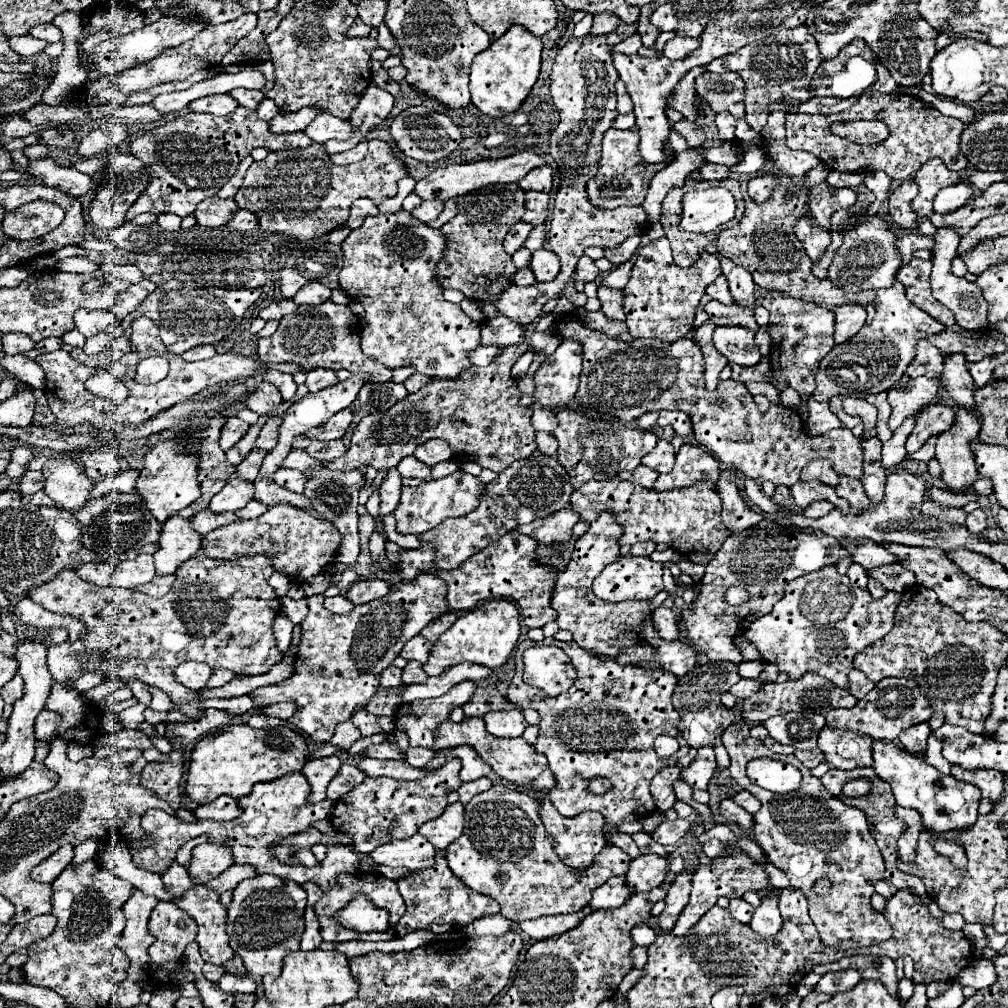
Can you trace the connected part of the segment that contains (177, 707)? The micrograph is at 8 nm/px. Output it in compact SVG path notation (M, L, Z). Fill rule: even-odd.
M197 554L197 556L189 558L189 560L177 570L177 574L175 574L177 580L175 580L171 592L169 592L167 596L163 596L163 598L151 598L151 596L141 594L141 592L137 592L137 590L123 590L123 588L117 588L117 586L99 588L99 586L89 584L89 582L85 582L83 578L79 578L77 572L71 570L71 568L63 568L63 570L61 570L55 578L51 578L49 582L31 588L31 590L27 592L27 598L31 598L33 602L41 604L43 608L49 608L51 612L65 612L65 614L77 616L77 618L79 618L81 622L85 622L85 626L87 626L87 636L85 636L85 640L81 640L81 642L77 642L77 644L63 642L63 644L57 644L57 646L53 646L53 648L47 648L47 652L49 652L49 654L47 654L47 662L49 662L49 672L51 672L51 676L53 676L53 682L61 682L63 686L67 686L67 682L69 682L69 688L75 688L77 692L87 692L87 690L91 690L93 686L97 686L97 684L101 684L101 682L105 680L105 666L107 666L107 678L109 678L109 676L111 676L111 678L123 678L123 680L137 678L137 680L141 680L141 682L145 682L145 684L149 684L149 686L155 686L155 688L163 690L163 692L171 698L173 708L171 708L169 712L183 712L183 714L189 716L189 720L199 720L199 718L203 718L203 714L205 714L205 710L199 708L199 704L201 704L203 700L197 696L197 692L193 692L193 690L177 684L173 672L175 672L175 668L177 668L179 664L183 664L183 662L187 662L187 660L195 660L195 662L207 664L207 666L213 668L213 670L215 670L215 668L227 668L227 670L231 670L231 672L265 674L273 664L277 664L277 662L281 660L281 652L275 648L275 636L273 636L273 630L271 630L273 620L275 620L277 612L281 610L281 602L279 602L279 598L275 596L275 590L273 590L271 586L267 586L267 578L269 578L271 574L273 574L271 562L269 562L267 556L261 556L261 554L257 554L257 556L241 556L241 560L237 560L237 562L217 562L217 560L209 560L207 556ZM75 650L101 650L101 652L103 652L103 662L101 662L93 672L85 672L85 674L73 678L73 674L75 674Z

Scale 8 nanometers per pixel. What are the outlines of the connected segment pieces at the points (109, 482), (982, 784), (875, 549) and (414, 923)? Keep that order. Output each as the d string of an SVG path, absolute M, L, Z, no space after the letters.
M125 470L117 476L109 476L109 478L101 480L99 484L95 484L91 496L101 496L105 492L135 492L139 474L141 474L139 470Z
M953 766L951 774L957 780L963 780L963 782L969 782L969 784L977 786L981 790L981 798L991 800L991 804L995 804L1001 798L1001 792L1003 792L1003 776L1001 776L1001 772L989 772L989 770L965 772L963 768Z
M865 540L861 544L857 544L857 542L845 542L845 548L853 550L853 562L861 564L865 570L897 562L897 558L891 552L885 552L885 548L881 548L873 540Z
M437 854L435 864L431 868L425 868L421 872L411 872L411 876L401 878L401 882L397 882L397 886L407 904L405 916L401 916L401 920L395 924L397 936L405 936L415 930L429 930L435 934L453 932L453 930L461 930L465 924L469 924L469 920L499 912L499 904L493 898L473 892L465 886L449 870L447 860L441 854Z

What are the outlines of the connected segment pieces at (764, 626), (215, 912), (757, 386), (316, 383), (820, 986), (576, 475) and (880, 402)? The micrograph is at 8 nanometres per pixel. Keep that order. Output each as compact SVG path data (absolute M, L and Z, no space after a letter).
M827 566L819 572L805 574L801 578L791 580L785 586L783 598L773 606L773 610L755 620L749 630L745 632L745 638L755 644L755 648L761 652L761 658L765 662L771 662L779 668L779 672L787 674L789 680L799 680L807 672L815 672L827 680L831 680L835 686L849 690L849 672L853 670L853 658L855 654L863 652L869 644L883 638L893 628L893 616L897 610L897 604L901 600L899 592L887 592L885 598L873 600L867 590L853 588L849 584L847 576L841 576L835 566Z
M195 884L189 892L177 902L181 910L185 910L199 926L195 942L201 948L201 956L207 964L223 966L235 954L229 946L225 922L227 910L219 904L219 894Z
M747 382L747 388L749 392L755 396L755 394L763 394L769 398L771 404L779 406L781 404L781 398L779 398L779 392L773 388L771 382Z
M317 368L317 370L311 370L307 374L307 388L309 392L317 392L317 390L323 390L323 388L329 388L333 384L339 384L339 378L333 370L327 370L327 368Z
M841 970L841 972L827 972L821 976L821 980L815 984L815 992L823 992L823 994L839 994L839 992L847 992L851 990L857 982L861 980L861 976L855 970Z
M561 408L557 420L559 426L553 432L559 442L557 460L565 466L573 488L581 488L589 480L611 480L623 470L635 470L641 458L657 444L657 436L649 430L639 430L635 424L621 424L619 420L605 420L577 408Z
M887 392L871 394L871 396L867 396L867 402L871 402L871 404L879 410L877 424L887 424L887 420L889 420L889 402L887 402Z

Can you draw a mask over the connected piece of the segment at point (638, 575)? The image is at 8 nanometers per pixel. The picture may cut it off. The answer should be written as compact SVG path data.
M621 556L595 578L593 592L607 602L651 600L663 590L663 566L651 558Z

